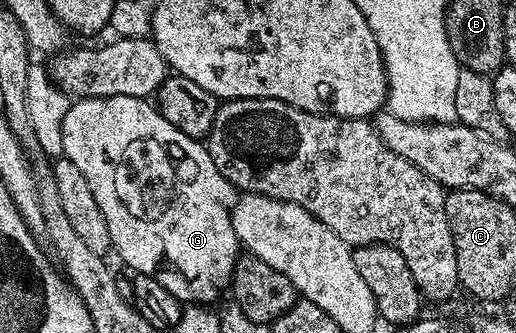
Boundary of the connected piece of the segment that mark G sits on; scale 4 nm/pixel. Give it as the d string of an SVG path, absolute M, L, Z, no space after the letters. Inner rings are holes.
M110 96L109 98L82 98L71 103L62 122L63 157L69 158L86 176L90 183L90 192L94 192L94 200L98 200L98 208L102 208L102 216L106 216L106 224L110 228L112 250L136 274L151 274L170 296L174 296L182 304L212 304L220 293L227 291L232 285L232 274L236 270L238 255L241 253L240 237L236 235L232 223L231 209L236 204L238 191L231 186L218 172L214 160L210 156L207 145L203 141L186 136L170 120L163 118L151 101L134 96Z

